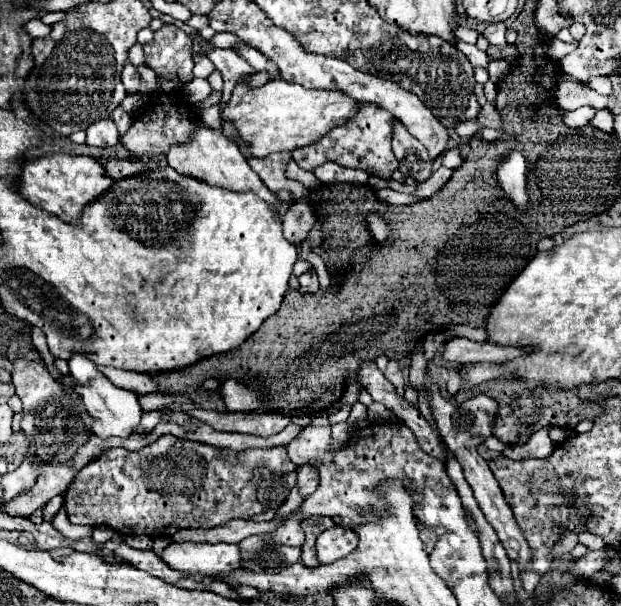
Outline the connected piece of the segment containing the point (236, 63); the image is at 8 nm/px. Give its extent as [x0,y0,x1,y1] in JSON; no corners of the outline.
[204,47,254,103]

